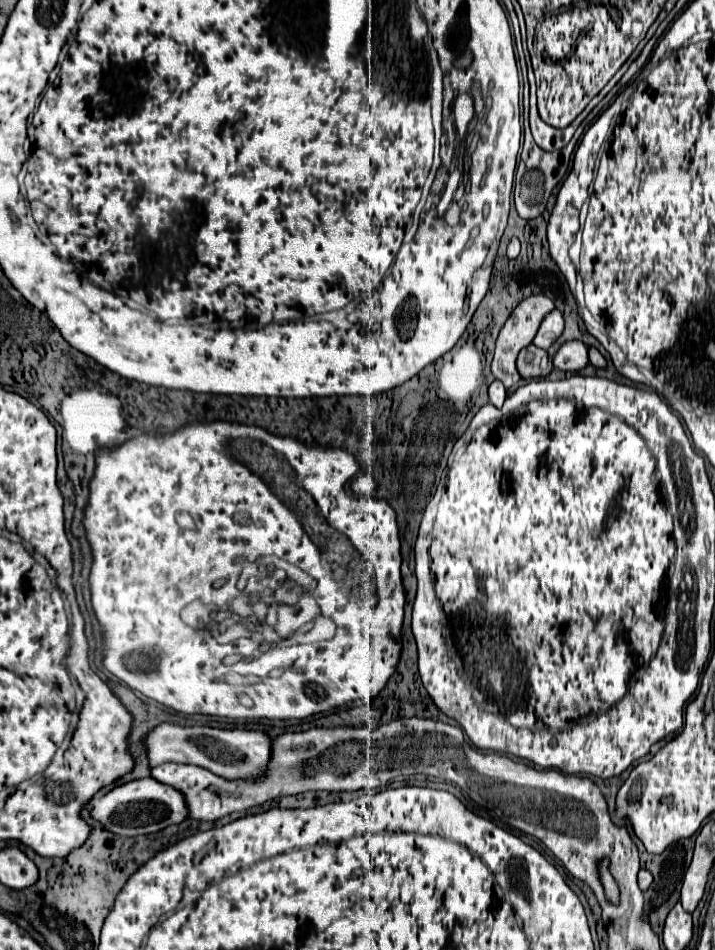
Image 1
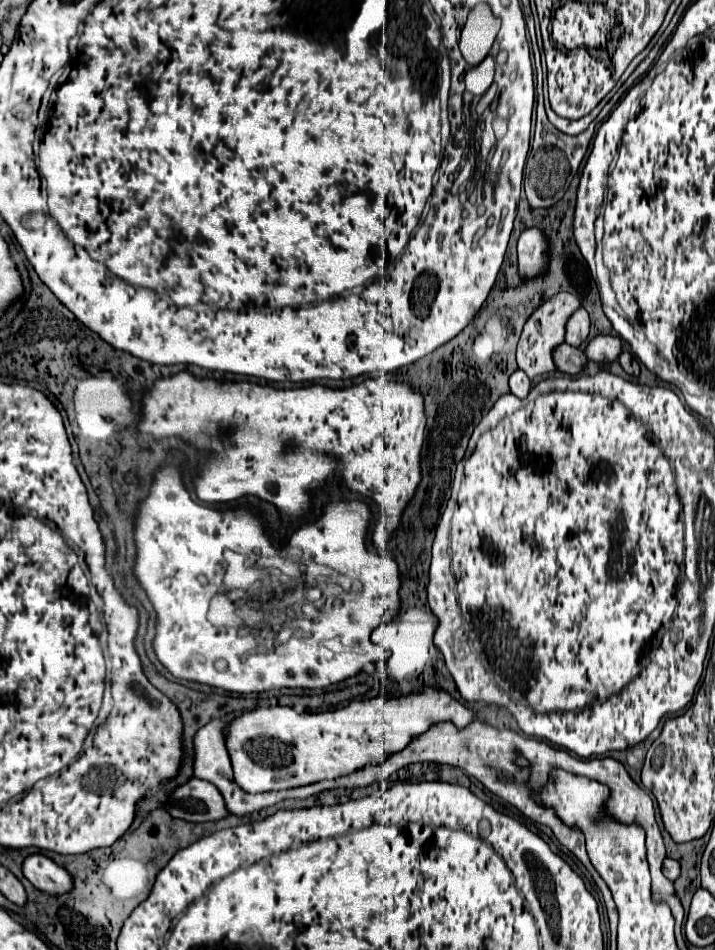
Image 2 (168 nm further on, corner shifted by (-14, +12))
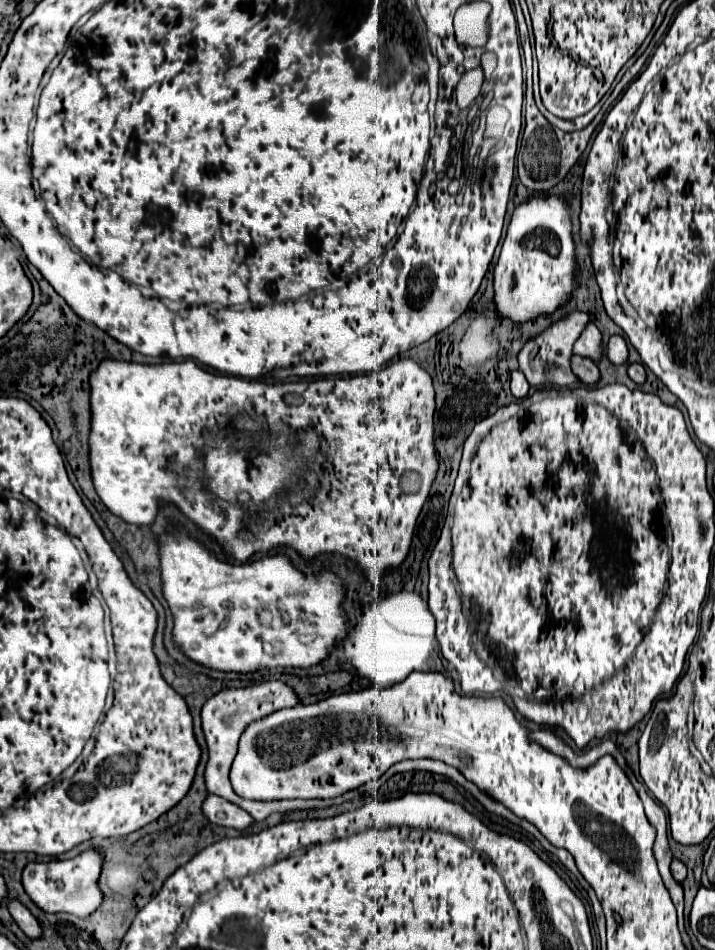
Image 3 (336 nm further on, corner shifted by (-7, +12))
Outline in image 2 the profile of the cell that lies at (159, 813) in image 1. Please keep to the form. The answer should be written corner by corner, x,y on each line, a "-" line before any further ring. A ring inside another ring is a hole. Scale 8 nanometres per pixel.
191,779
189,783
181,785
171,795
167,809
173,817
195,823
219,821
229,815
219,789
201,779

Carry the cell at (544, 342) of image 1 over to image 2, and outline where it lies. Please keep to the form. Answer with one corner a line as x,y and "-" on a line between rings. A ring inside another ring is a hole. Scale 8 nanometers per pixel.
583,307
577,309
577,313
567,323
567,343
573,347
581,347
589,337
589,327
591,327
589,313

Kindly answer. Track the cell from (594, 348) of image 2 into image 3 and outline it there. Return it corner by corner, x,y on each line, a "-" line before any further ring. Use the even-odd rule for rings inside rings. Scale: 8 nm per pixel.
612,335
612,337
608,339
608,345
606,345
606,357
608,357
610,363
614,363
614,365
622,365
622,363
626,363
628,347
626,347
624,337
620,337
620,335

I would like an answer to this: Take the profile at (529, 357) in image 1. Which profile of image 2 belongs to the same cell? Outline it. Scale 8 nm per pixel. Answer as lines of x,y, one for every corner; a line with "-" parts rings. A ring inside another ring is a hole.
563,345
561,349
557,349
555,353
555,365
561,373
567,373
567,375
577,375
585,369
587,365
587,357
583,353
583,349
575,349
571,345

